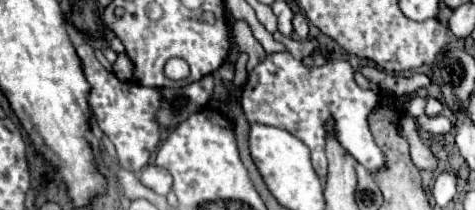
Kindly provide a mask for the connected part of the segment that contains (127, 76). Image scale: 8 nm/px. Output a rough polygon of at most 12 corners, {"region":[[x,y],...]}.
{"region":[[121,53],[113,63],[113,73],[119,79],[131,81],[135,65]]}

